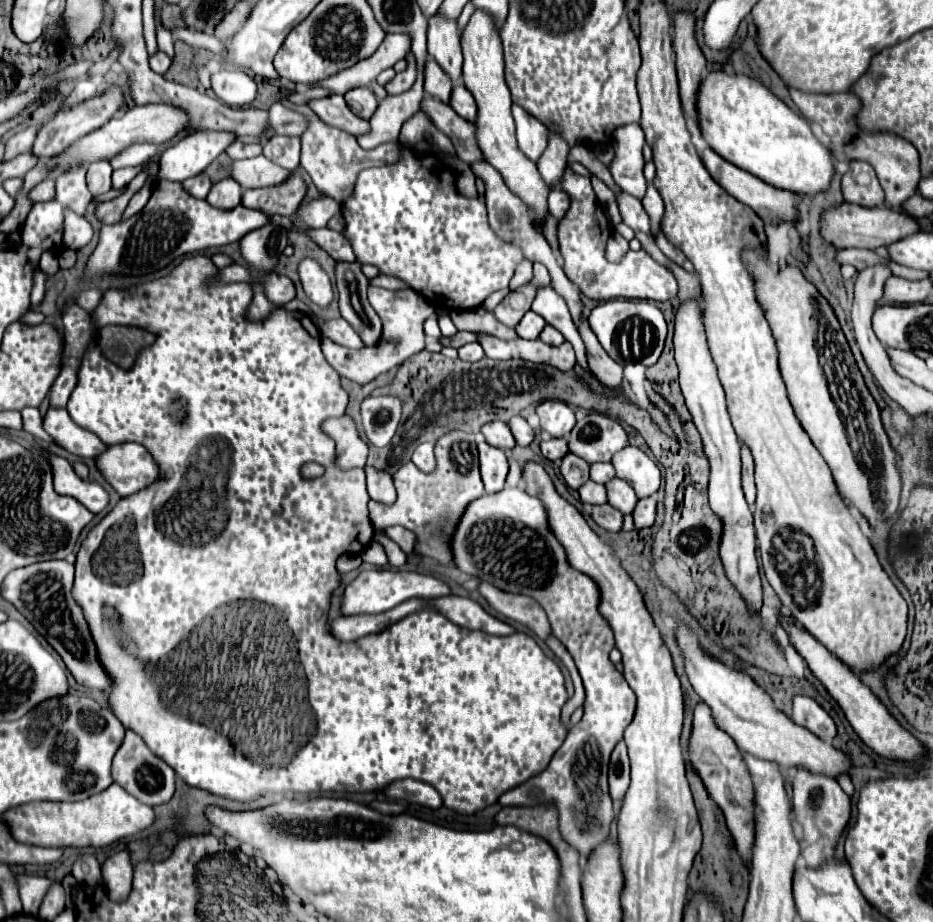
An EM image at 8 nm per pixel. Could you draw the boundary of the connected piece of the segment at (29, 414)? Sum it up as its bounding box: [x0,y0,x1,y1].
[22,408,56,444]

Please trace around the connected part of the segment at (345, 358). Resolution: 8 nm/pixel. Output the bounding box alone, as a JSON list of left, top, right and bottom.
[322,286,434,384]

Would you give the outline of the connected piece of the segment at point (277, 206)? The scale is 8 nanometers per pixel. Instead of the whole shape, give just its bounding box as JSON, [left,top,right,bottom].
[242,172,308,214]

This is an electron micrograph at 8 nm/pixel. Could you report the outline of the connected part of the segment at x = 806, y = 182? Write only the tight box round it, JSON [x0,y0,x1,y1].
[700,72,834,192]

